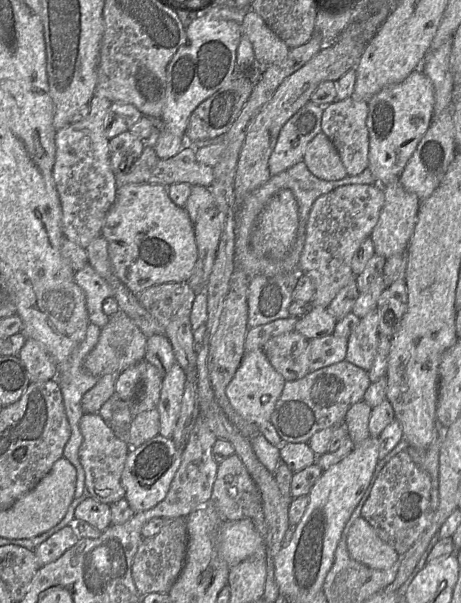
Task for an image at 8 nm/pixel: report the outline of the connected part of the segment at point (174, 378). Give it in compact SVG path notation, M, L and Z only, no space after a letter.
M177 362L163 377L157 410L160 421L159 435L166 438L172 438L181 409L185 381L186 375Z

